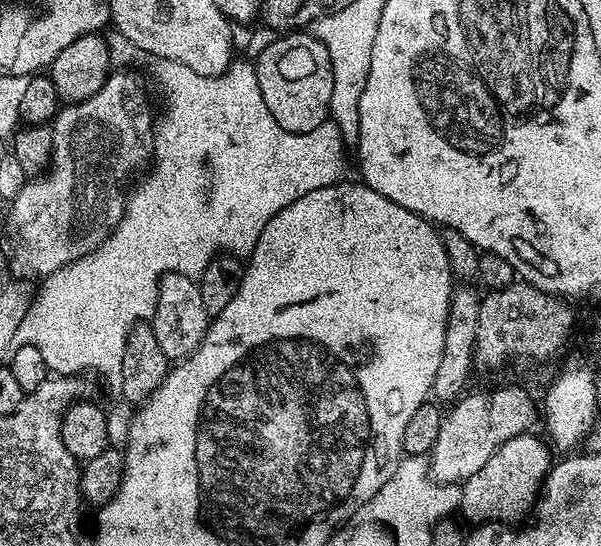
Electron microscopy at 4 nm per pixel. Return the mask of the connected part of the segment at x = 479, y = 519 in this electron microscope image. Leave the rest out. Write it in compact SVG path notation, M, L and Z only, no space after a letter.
M525 434L510 438L490 457L490 462L478 470L469 480L464 481L460 494L459 511L464 512L465 521L473 520L479 526L485 522L516 522L519 516L533 511L541 495L548 471L554 463L553 453L543 439Z

